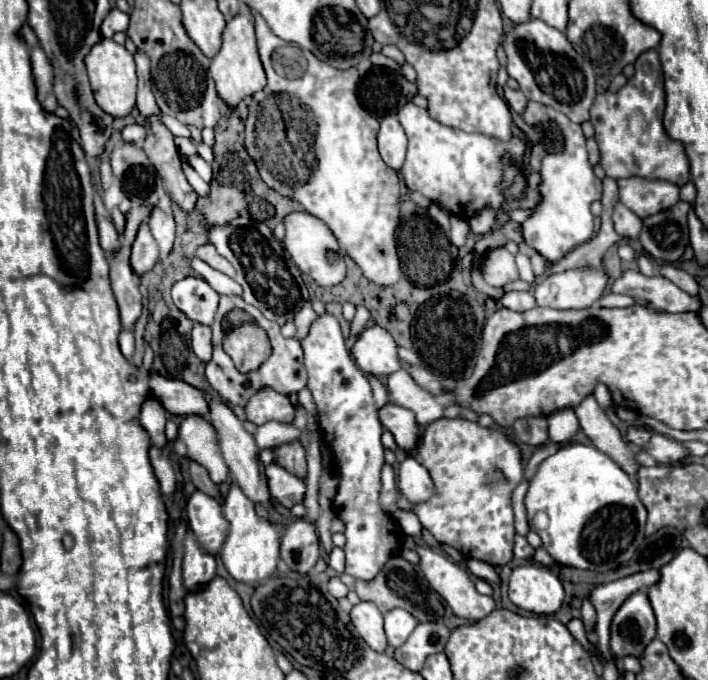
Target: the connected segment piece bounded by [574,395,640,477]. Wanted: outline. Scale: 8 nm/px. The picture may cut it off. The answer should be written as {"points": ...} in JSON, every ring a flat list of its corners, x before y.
{"points":[[592,395,586,397,574,411,582,433,592,441,592,445,612,457,630,477,634,477,640,465,636,463,634,453,628,449,628,443,622,439,618,427,598,407,596,399]]}

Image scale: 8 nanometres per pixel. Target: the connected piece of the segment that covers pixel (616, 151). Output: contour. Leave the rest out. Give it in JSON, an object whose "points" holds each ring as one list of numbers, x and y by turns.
{"points":[[656,49,644,51,636,59,634,63,636,73,628,79,628,83,622,89,618,89,616,93,604,91,596,95,590,109,590,121,596,129,596,143,600,147,600,165,606,171,606,177,612,179,644,177,650,181,662,179,682,187,690,179,688,157,684,153,684,145,672,141,662,127,666,93,664,93,662,65,658,53,654,51]]}

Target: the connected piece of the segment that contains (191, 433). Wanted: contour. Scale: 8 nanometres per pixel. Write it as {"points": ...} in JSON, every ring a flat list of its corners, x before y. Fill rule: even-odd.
{"points":[[188,415,180,423,178,437,188,447,188,459,200,463,210,473,214,483,222,483,228,479,228,467,222,459,222,451,218,447,218,435,214,435,214,427,210,421,200,415]]}

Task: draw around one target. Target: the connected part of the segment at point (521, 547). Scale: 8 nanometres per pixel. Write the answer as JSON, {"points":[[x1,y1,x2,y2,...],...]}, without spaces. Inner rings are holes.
{"points":[[516,535,516,541,514,541,514,557,516,559,528,559,534,555,534,547,528,545,526,537,522,535]]}

